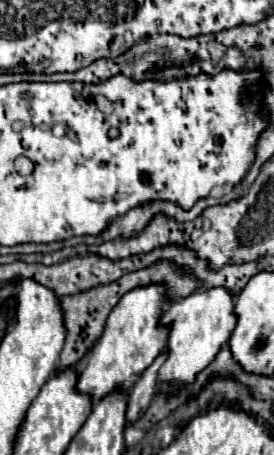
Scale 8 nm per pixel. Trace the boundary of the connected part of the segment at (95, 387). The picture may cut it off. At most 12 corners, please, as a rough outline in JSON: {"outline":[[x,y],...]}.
{"outline":[[162,286],[110,312],[76,390],[128,392],[166,348]]}

